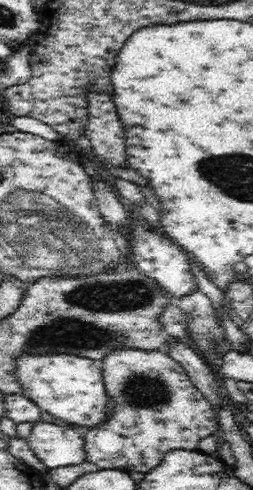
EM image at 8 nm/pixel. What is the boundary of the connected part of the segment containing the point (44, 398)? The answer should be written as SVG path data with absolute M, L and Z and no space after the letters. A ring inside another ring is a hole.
M18 355L16 369L23 394L41 411L64 419L71 425L94 427L106 419L104 405L108 401L103 378L103 363L78 355Z

